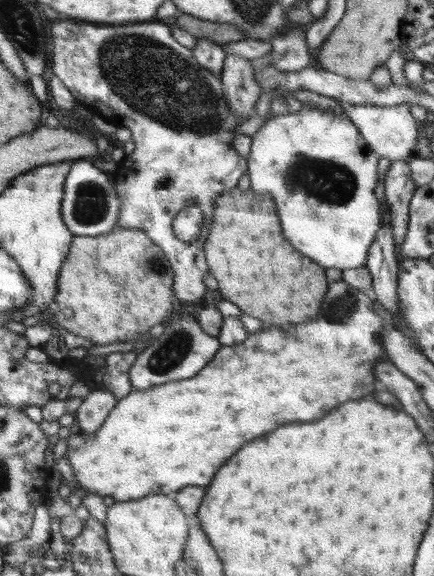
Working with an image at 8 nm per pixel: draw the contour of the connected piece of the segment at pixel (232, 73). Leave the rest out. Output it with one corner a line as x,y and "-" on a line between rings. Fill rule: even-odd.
225,56
224,70
220,74
225,100
235,115
251,115
261,85
255,80
252,61
240,56

